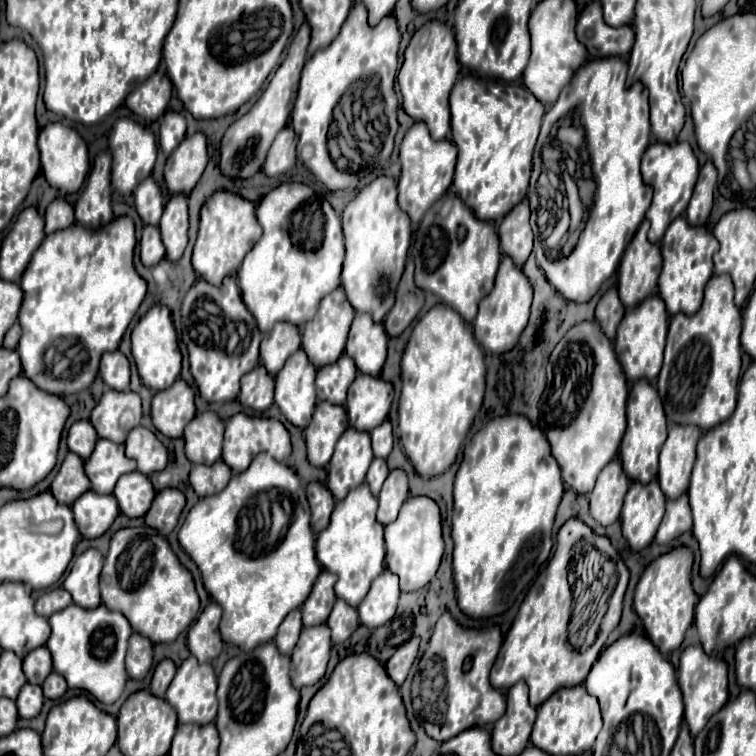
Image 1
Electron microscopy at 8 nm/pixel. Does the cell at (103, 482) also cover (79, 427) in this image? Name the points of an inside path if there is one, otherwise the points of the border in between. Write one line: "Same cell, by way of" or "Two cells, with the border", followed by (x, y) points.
Two cells, with the border (85, 461), (92, 455), (92, 452), (94, 451), (94, 446), (96, 445), (96, 440), (99, 437)

